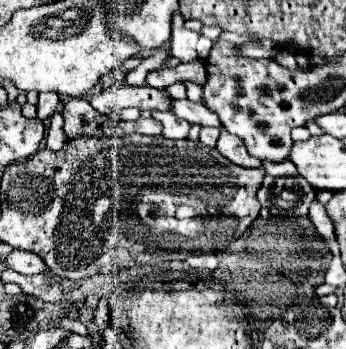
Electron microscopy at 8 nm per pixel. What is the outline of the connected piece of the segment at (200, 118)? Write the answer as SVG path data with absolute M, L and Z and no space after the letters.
M172 100L172 112L180 120L188 120L190 124L212 126L218 130L224 128L220 126L220 118L216 118L216 114L212 114L212 110L208 110L204 104L194 104L190 100Z

